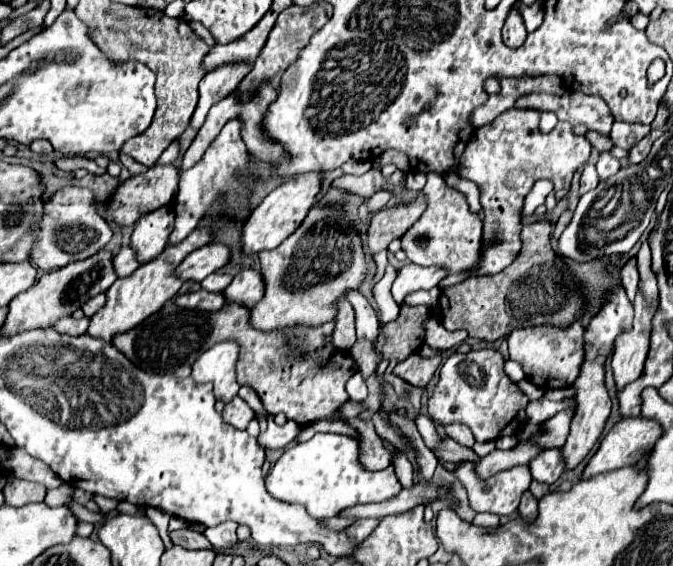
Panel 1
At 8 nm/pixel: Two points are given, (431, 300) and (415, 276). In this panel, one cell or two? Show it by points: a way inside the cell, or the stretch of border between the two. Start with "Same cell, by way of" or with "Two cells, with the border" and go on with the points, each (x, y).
Two cells, with the border (404, 301), (404, 298), (408, 296), (408, 294), (417, 291), (428, 291), (438, 286)

